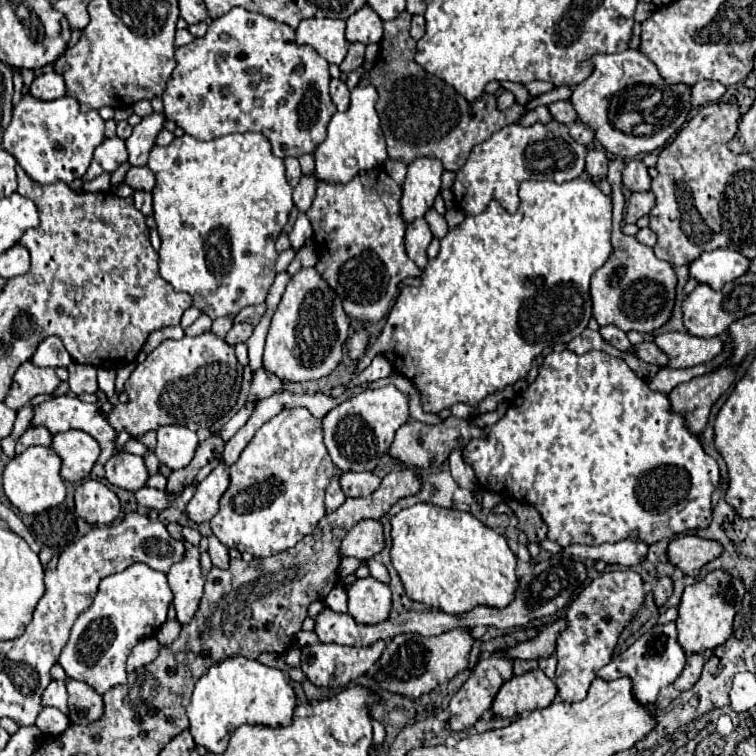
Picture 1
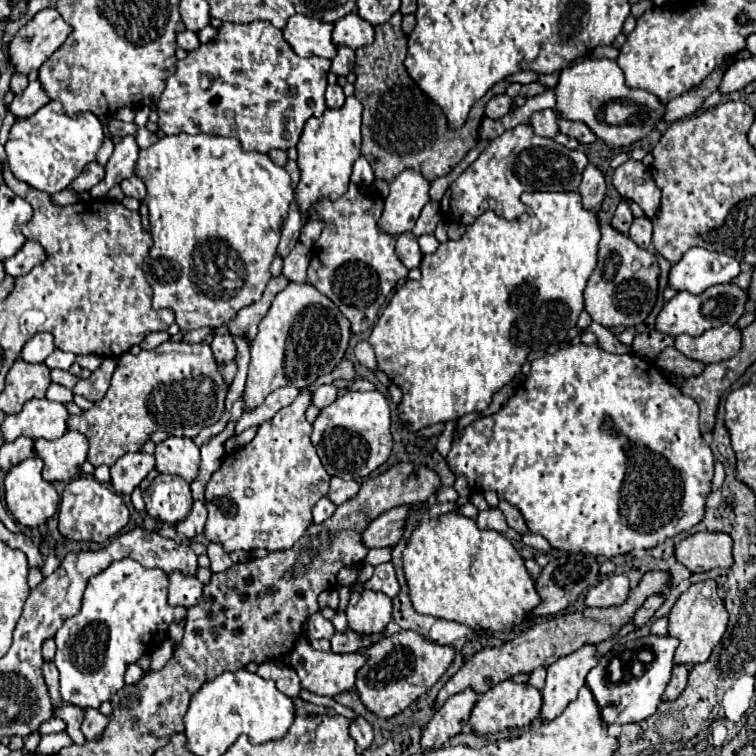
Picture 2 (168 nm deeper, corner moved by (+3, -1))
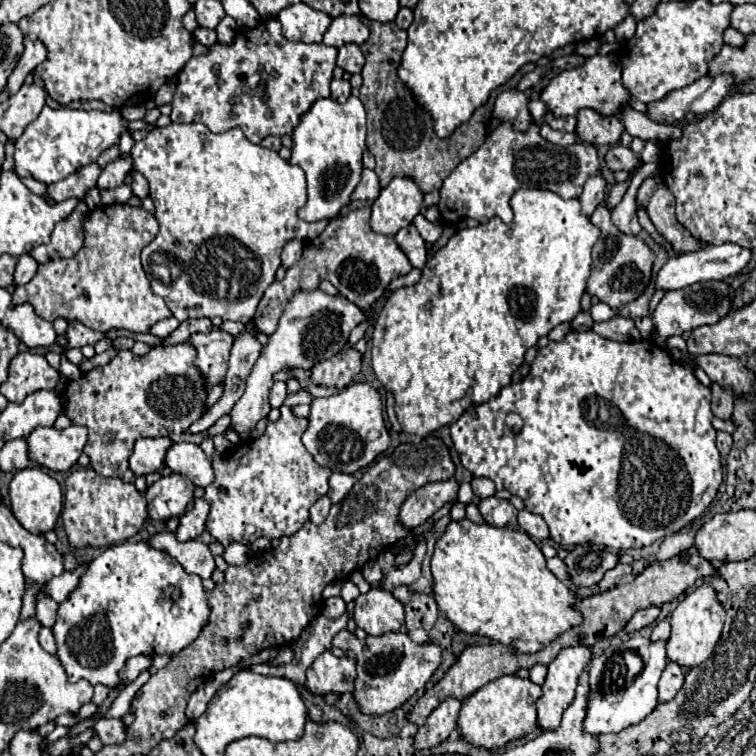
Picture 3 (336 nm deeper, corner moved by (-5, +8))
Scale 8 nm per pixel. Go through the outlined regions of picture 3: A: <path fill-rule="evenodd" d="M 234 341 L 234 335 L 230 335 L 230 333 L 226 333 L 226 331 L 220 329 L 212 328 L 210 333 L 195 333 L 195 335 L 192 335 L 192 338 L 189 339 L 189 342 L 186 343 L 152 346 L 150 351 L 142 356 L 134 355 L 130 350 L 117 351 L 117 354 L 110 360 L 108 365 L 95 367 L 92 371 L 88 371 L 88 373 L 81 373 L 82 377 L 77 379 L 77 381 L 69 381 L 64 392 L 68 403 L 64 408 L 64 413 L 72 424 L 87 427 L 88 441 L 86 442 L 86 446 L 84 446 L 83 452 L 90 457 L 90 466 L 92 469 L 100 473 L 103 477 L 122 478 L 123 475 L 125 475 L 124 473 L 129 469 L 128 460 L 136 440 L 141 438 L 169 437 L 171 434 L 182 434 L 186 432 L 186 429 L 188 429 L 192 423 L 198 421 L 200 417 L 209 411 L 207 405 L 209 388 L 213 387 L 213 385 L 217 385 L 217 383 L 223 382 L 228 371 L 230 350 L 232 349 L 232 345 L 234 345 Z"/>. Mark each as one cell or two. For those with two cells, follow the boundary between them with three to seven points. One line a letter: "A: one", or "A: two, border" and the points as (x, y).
A: two, border (188, 342), (195, 348), (194, 363), (204, 377), (208, 388)

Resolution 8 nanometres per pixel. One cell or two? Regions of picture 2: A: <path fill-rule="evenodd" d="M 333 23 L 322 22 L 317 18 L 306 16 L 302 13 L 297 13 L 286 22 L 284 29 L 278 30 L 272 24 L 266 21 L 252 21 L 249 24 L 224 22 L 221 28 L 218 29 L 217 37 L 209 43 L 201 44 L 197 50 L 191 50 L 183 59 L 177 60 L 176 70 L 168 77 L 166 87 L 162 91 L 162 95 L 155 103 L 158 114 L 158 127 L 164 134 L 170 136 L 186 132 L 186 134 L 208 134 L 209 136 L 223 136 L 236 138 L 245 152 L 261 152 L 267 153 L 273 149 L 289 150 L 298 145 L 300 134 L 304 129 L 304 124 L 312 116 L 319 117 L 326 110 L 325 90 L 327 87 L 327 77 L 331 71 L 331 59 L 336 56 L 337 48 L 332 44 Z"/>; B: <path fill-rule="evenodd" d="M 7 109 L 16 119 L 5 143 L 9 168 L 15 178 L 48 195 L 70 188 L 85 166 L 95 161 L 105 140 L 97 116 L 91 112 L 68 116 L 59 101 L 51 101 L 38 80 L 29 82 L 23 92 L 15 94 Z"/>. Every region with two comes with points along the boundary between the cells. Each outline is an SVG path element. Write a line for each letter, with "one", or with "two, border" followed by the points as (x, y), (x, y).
A: two, border (282, 31), (283, 39), (299, 55), (319, 55), (330, 59)
B: two, border (50, 101), (42, 105), (32, 115), (16, 120)

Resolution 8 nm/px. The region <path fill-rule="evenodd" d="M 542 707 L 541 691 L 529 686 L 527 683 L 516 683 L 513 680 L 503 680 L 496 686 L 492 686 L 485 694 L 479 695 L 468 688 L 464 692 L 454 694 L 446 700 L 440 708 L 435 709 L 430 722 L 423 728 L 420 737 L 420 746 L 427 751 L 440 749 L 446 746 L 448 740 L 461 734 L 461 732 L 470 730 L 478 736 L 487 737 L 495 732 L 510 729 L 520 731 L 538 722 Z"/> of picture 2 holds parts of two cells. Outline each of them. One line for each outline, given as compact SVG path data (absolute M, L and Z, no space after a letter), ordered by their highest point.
M503 680L496 686L492 686L485 694L479 695L476 704L472 707L470 719L468 720L468 730L478 736L487 737L495 732L510 729L520 731L538 722L542 707L541 691L529 686L527 683L516 683L513 680Z
M471 688L448 698L443 706L435 709L432 719L423 728L420 746L427 751L440 749L452 737L467 730L472 707L478 698L479 694Z

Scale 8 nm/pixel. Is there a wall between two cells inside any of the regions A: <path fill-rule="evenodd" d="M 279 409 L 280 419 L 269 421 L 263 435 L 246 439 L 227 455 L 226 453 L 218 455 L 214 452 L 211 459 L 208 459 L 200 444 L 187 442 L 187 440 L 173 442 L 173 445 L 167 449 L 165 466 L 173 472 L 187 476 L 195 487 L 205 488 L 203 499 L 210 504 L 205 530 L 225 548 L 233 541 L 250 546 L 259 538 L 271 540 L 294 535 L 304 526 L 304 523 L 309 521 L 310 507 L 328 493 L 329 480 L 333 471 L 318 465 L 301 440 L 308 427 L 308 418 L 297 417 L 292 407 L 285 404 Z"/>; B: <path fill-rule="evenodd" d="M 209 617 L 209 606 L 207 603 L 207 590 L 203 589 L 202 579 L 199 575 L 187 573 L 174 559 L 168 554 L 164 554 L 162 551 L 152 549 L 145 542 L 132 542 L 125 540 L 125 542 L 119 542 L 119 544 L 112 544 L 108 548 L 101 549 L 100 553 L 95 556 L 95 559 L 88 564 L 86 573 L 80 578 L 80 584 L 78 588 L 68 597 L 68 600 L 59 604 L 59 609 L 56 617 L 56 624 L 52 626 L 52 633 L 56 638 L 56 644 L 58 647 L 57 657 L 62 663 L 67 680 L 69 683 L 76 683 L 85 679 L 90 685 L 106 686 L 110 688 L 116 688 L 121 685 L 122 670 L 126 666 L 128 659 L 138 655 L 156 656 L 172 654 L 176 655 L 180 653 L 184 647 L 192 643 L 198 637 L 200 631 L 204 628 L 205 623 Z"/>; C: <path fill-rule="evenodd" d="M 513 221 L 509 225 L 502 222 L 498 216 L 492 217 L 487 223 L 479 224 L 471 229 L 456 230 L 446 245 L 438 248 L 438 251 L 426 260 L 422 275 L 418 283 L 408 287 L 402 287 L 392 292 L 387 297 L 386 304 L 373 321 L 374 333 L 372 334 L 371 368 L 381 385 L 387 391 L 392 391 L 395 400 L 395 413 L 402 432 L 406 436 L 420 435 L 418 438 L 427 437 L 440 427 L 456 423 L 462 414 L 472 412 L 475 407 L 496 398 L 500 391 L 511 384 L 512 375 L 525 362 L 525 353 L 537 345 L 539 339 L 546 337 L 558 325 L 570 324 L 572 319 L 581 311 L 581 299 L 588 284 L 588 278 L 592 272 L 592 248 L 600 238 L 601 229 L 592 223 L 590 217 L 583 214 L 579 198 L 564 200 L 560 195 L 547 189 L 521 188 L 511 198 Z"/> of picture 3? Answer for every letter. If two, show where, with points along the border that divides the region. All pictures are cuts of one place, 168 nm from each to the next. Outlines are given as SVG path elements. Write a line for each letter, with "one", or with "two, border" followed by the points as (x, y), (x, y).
A: two, border (211, 459), (210, 464), (213, 478), (205, 488)
B: one
C: one

